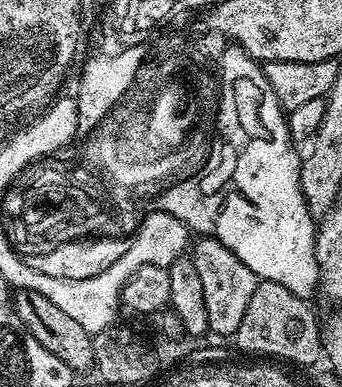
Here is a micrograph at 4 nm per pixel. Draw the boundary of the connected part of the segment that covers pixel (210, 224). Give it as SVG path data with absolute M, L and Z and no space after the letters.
M234 44L227 46L226 58L227 102L223 102L223 134L227 134L227 146L215 150L210 165L197 180L169 193L169 200L163 202L163 211L181 218L188 231L195 233L196 230L196 235L215 238L225 244L245 268L255 271L256 279L287 286L289 292L310 299L319 284L315 255L317 224L301 192L300 151L295 151L297 146L287 127L287 114L273 96L262 65Z

